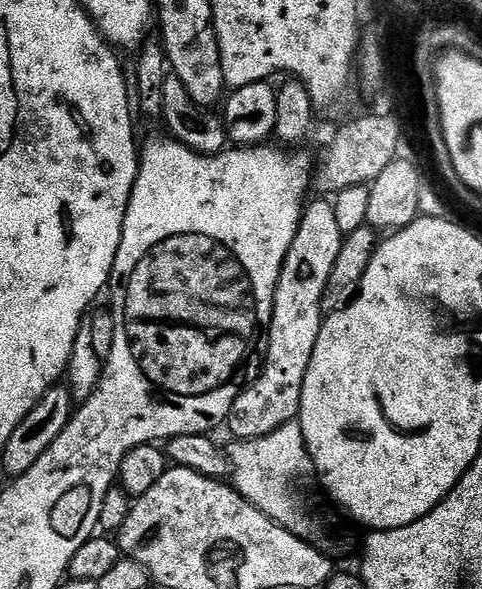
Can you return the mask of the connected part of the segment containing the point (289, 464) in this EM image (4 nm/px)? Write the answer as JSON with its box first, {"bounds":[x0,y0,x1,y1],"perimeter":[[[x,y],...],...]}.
{"bounds":[227,419,353,559],"perimeter":[[[294,419],[283,423],[283,427],[271,431],[271,435],[237,439],[232,443],[234,445],[227,449],[231,484],[243,499],[250,501],[259,511],[263,511],[263,515],[267,515],[275,523],[285,526],[287,531],[291,531],[291,535],[303,539],[303,543],[311,543],[311,547],[323,551],[329,557],[340,559],[352,547],[353,533],[348,529],[350,526],[346,518],[336,508],[326,504],[319,492],[317,470],[313,468],[313,460],[307,451],[300,420]]]}

